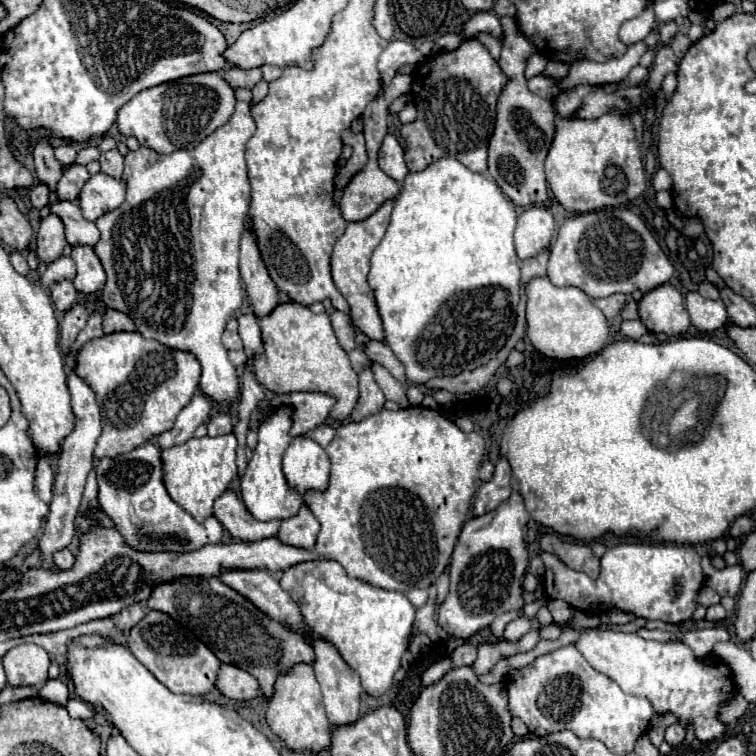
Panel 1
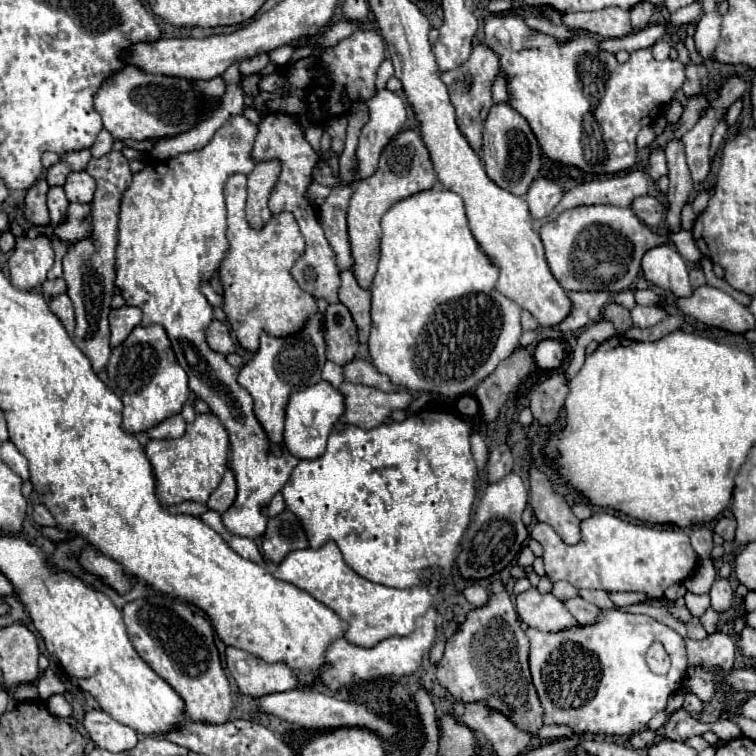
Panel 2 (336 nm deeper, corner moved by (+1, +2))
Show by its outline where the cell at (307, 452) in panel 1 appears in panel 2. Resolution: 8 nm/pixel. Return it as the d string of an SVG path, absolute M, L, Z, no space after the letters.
M317 382L315 386L309 386L307 390L301 392L293 392L285 410L285 448L301 460L313 460L319 458L325 450L327 438L333 430L333 424L341 418L341 414L345 412L345 404L343 404L343 396L339 390L335 390L331 384L327 382Z

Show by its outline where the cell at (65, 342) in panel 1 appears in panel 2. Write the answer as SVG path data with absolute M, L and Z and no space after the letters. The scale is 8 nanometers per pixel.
M61 294L61 296L55 296L51 302L49 302L49 308L51 312L63 322L67 334L71 336L73 330L75 330L75 314L73 314L73 302L67 294Z

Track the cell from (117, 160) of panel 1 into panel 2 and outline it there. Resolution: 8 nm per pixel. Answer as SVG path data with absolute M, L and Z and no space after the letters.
M111 150L101 158L91 158L87 172L97 182L97 192L91 202L93 208L93 234L81 242L75 242L63 258L63 278L67 282L67 294L73 300L77 328L73 342L75 346L91 360L93 370L99 374L111 356L109 346L109 312L113 298L113 280L115 280L115 246L117 246L117 214L123 190L131 182L129 162L121 152Z

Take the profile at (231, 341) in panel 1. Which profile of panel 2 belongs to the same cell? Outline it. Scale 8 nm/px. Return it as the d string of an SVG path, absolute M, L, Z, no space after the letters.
M213 320L211 326L207 328L207 342L215 352L221 352L221 354L235 352L235 344L231 340L231 334L229 334L227 326L219 320Z

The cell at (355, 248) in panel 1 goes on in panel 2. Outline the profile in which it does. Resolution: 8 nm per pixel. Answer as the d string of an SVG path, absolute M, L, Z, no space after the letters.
M413 130L399 132L383 150L379 160L379 170L359 180L353 188L353 196L349 200L349 212L347 212L347 226L349 226L349 242L351 242L351 256L353 256L353 274L357 278L357 284L361 288L369 288L377 270L379 260L379 238L381 228L379 220L381 216L399 200L419 192L427 190L435 184L435 170L429 158L429 152L421 140L421 136Z

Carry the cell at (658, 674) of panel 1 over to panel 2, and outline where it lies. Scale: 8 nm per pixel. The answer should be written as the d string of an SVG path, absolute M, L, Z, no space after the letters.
M529 588L519 594L515 604L519 618L541 632L559 632L579 626L563 602L559 602L553 594L539 594L537 588Z

